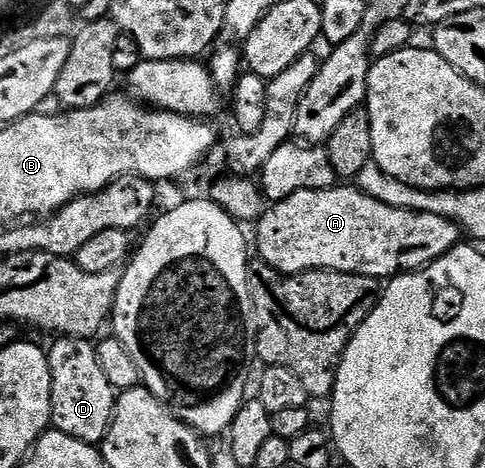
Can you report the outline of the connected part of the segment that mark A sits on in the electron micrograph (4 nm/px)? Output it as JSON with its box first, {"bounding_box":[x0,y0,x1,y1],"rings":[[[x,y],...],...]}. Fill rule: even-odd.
{"bounding_box":[256,185,460,281],"rings":[[[354,185],[292,193],[292,197],[267,206],[256,227],[257,258],[282,275],[339,271],[389,281],[395,275],[422,270],[460,243],[460,228],[448,217],[384,205]]]}

